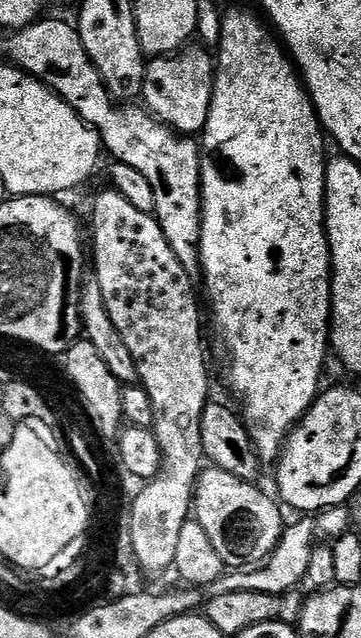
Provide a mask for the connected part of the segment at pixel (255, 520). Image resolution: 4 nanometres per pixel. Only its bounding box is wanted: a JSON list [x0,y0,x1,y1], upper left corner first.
[192,467,283,569]

